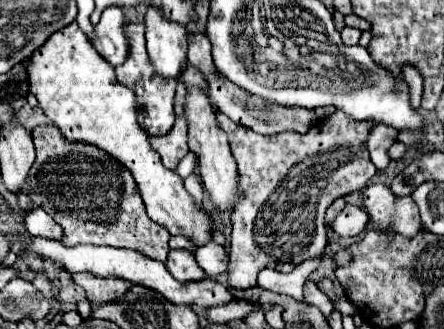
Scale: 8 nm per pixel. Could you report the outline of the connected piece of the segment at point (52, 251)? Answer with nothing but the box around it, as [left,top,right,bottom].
[20,234,234,308]

